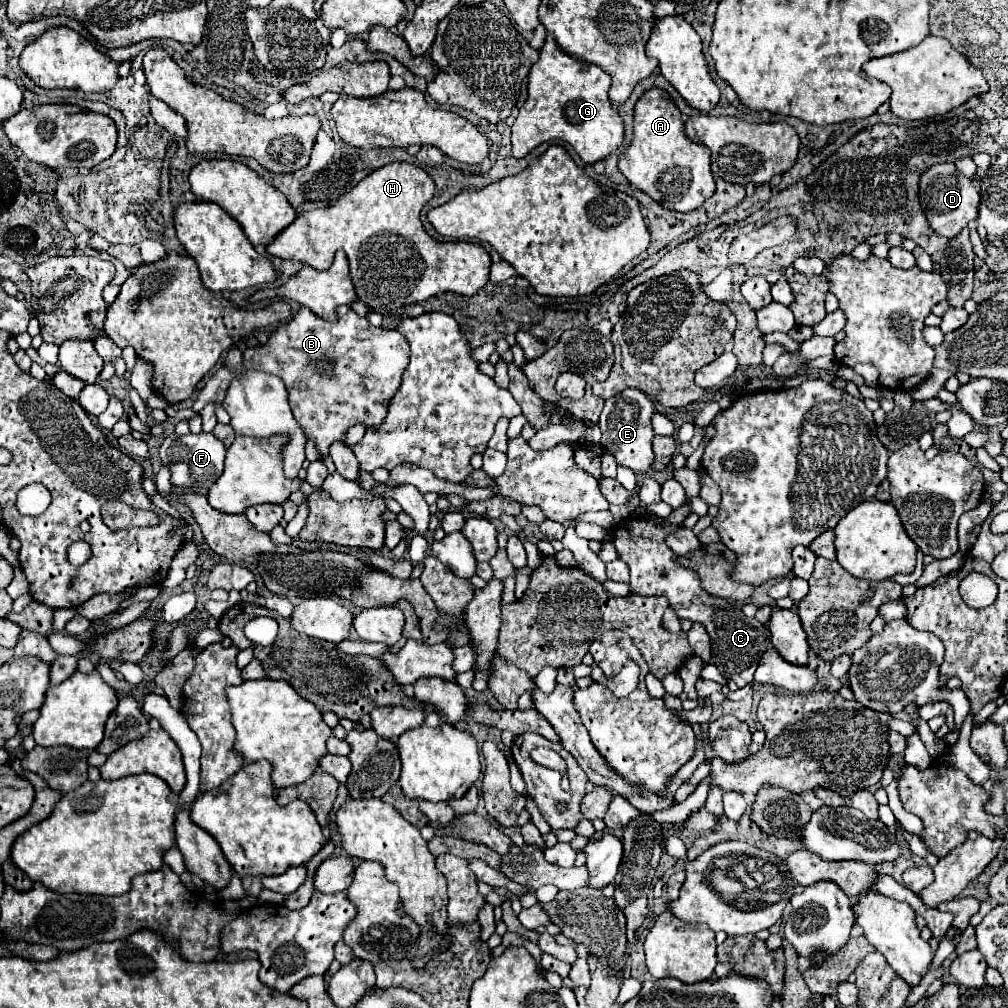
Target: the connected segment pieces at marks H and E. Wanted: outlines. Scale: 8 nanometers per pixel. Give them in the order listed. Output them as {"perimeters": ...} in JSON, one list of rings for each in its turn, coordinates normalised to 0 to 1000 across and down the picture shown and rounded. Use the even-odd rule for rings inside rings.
{"perimeters":[[[[405,161],[385,163],[365,173],[331,204],[298,212],[276,238],[264,244],[268,254],[296,258],[323,268],[333,248],[343,248],[355,296],[371,310],[391,310],[437,290],[468,294],[484,280],[486,252],[468,240],[433,240],[417,220],[419,204],[431,194],[431,179]]],[[[623,385],[607,395],[601,397],[599,407],[595,411],[595,427],[597,427],[597,435],[595,440],[597,444],[607,450],[613,458],[613,462],[621,462],[629,468],[641,468],[647,458],[649,458],[649,448],[647,448],[647,423],[645,423],[645,415],[649,411],[649,401],[645,395],[641,395],[635,387]]]]}

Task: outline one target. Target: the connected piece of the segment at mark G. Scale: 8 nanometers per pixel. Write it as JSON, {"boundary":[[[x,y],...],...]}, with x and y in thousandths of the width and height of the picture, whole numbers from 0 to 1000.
{"boundary":[[[544,34],[536,60],[524,75],[524,98],[508,125],[508,155],[520,157],[528,147],[544,139],[560,139],[569,145],[577,161],[589,163],[603,157],[619,141],[619,121],[603,99],[605,75],[593,67],[558,52]]]}

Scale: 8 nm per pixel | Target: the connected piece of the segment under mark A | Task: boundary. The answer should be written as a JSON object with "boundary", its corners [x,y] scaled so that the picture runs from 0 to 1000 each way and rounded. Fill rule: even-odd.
{"boundary":[[[647,87],[631,101],[629,137],[613,159],[615,171],[633,188],[641,190],[659,206],[671,210],[687,210],[708,192],[708,175],[704,171],[704,149],[685,141],[679,133],[677,113],[667,97]]]}

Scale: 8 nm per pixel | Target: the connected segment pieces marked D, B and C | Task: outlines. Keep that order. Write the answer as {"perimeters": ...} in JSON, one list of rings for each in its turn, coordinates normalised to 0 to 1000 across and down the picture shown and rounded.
{"perimeters":[[[[942,161],[925,165],[923,169],[919,169],[919,173],[915,173],[913,196],[915,196],[915,206],[919,208],[921,220],[937,236],[946,236],[946,232],[950,232],[950,228],[954,228],[960,220],[970,216],[970,204],[972,204],[970,185],[964,179],[960,179],[958,175],[954,175],[950,171],[950,167]]],[[[300,304],[290,317],[276,321],[264,341],[242,349],[244,365],[268,369],[282,377],[292,415],[304,435],[313,437],[326,470],[333,467],[326,453],[327,440],[339,437],[345,425],[355,419],[363,423],[379,419],[383,403],[397,383],[403,355],[405,343],[399,331],[367,323],[347,304],[335,306],[333,319],[319,317]]],[[[623,514],[607,524],[609,542],[625,563],[625,583],[631,589],[653,591],[659,589],[665,597],[665,603],[673,613],[683,613],[700,621],[706,635],[706,659],[714,665],[716,671],[726,675],[732,683],[738,683],[748,677],[748,667],[756,649],[764,643],[764,627],[750,613],[740,613],[738,607],[716,593],[704,593],[696,583],[692,583],[692,573],[687,565],[677,563],[671,558],[671,550],[661,542],[661,530],[669,528],[673,522],[663,520],[655,522],[643,514]]]]}

